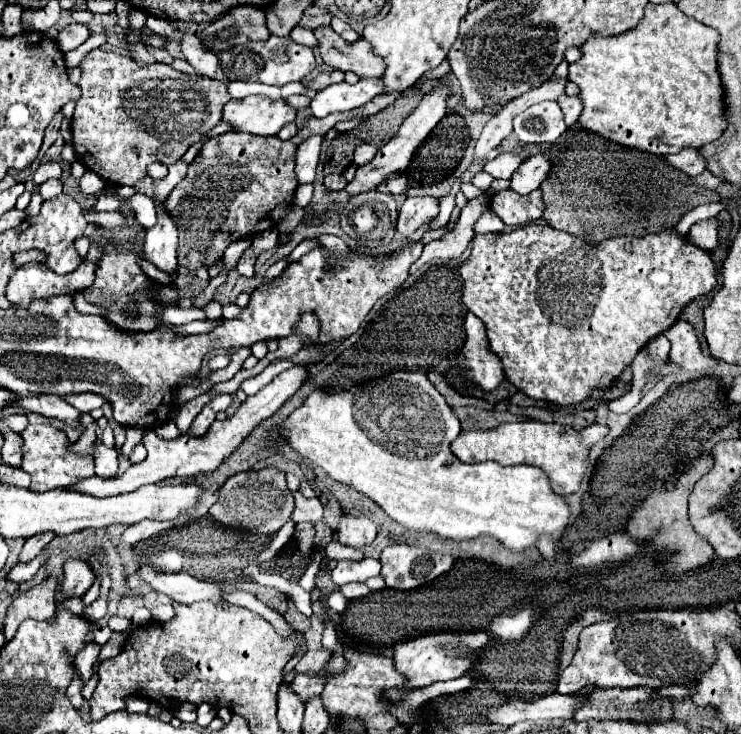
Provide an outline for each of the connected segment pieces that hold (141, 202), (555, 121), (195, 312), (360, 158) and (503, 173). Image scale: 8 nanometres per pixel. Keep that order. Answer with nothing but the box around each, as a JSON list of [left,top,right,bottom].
[[127,194,157,230],[513,102,567,144],[159,306,206,325],[353,144,377,166],[483,152,523,180]]

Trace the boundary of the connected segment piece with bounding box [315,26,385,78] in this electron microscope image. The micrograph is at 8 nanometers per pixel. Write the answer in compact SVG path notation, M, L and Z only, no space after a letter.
M331 26L315 28L319 40L319 54L325 64L341 72L355 72L359 78L383 76L385 62L373 54L371 44L359 38L355 44L347 44Z

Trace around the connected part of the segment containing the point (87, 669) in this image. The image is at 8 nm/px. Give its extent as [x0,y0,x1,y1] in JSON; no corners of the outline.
[75,642,101,682]

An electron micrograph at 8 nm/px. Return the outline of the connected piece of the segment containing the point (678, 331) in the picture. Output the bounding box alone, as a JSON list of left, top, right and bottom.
[665,320,717,374]

